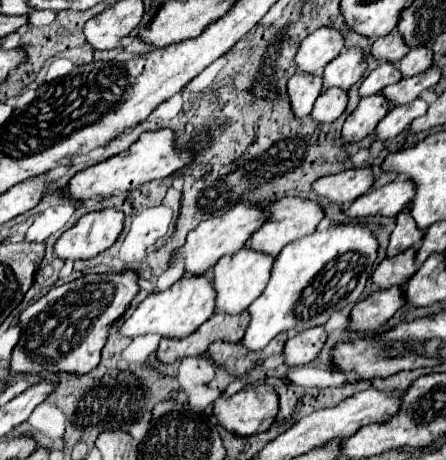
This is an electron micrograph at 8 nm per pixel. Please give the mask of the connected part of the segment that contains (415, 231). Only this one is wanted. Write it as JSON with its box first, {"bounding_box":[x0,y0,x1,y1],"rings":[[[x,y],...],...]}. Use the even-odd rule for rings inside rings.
{"bounding_box":[387,206,425,256],"rings":[[[409,206],[403,208],[399,214],[397,214],[397,226],[391,234],[391,242],[389,242],[389,248],[387,248],[387,256],[397,256],[399,252],[419,244],[419,240],[423,238],[425,230],[419,230],[417,224],[413,222],[411,214],[409,214]]]}

